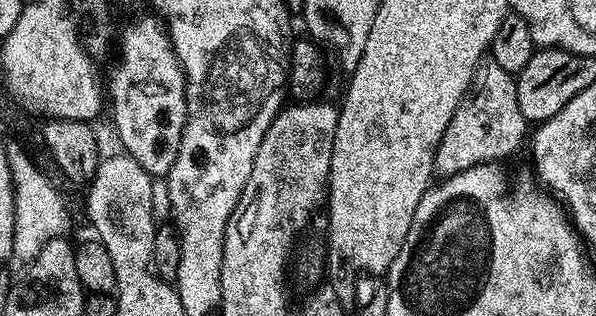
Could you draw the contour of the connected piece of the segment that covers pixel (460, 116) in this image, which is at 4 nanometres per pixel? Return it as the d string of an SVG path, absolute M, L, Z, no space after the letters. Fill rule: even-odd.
M485 57L476 66L472 84L468 86L458 109L454 109L454 117L450 117L446 131L442 133L442 141L436 146L435 170L447 177L480 163L503 160L503 155L510 154L523 139L525 142L524 127L526 121L522 117L522 109L518 109L515 78L506 73L498 61Z

